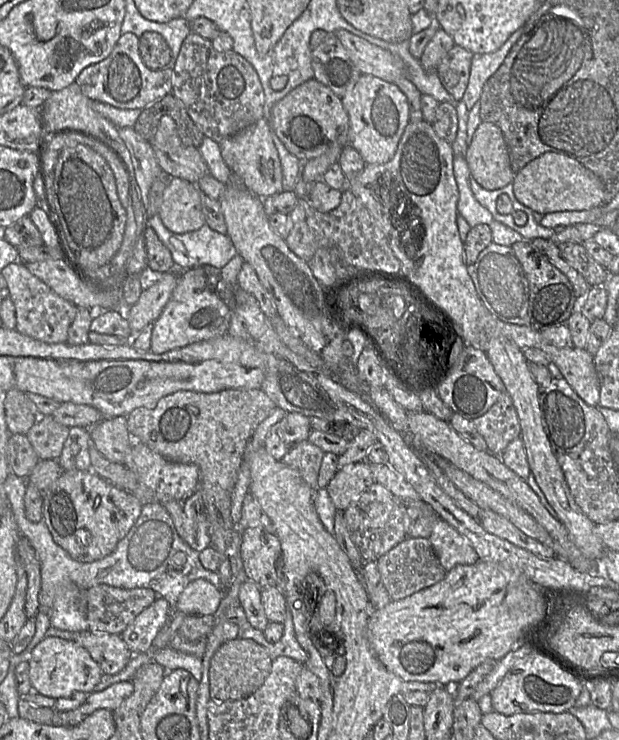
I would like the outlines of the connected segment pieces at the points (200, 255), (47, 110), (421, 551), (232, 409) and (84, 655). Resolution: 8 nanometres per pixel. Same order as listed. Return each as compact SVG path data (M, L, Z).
M158 214L148 218L148 226L155 231L160 241L170 251L175 263L175 269L180 271L205 265L221 269L237 254L234 245L227 235L214 231L206 224L192 232L175 234L164 226Z
M75 82L62 90L51 91L50 96L41 106L43 135L50 132L73 130L92 136L118 154L121 161L125 164L131 178L131 174L134 174L132 162L129 152L119 135L118 127L95 111L91 106L93 102L93 100L89 99L82 93L80 86Z
M407 537L378 560L382 581L392 600L401 600L441 581L447 571L442 567L428 538Z
M226 389L214 393L180 390L161 398L154 407L139 407L127 416L127 425L132 437L168 460L194 464L201 471L201 480L196 493L202 503L202 512L209 522L211 546L222 555L222 561L228 554L233 532L238 527L231 515L232 492L237 482L245 448L253 433L278 406L260 389Z
M46 636L34 647L29 659L29 679L33 689L44 696L58 699L75 692L92 693L103 672L89 652L73 640Z

